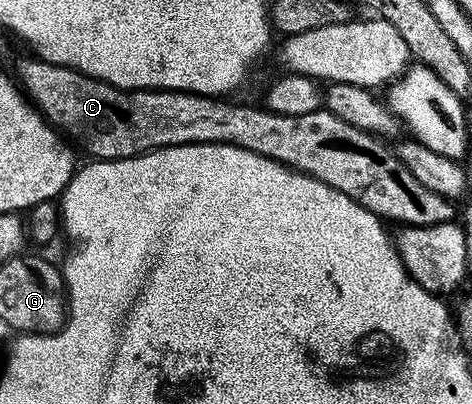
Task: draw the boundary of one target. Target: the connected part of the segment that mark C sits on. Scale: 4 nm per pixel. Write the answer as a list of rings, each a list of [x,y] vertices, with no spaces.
[[[30,56],[19,66],[17,82],[32,106],[43,116],[44,122],[55,127],[80,151],[91,154],[92,159],[113,162],[116,158],[135,158],[138,154],[148,154],[150,150],[163,150],[167,146],[192,146],[209,142],[227,142],[237,148],[245,148],[289,166],[309,178],[324,182],[329,188],[352,198],[361,208],[373,212],[381,220],[404,226],[432,226],[452,221],[456,217],[448,199],[429,192],[409,173],[409,168],[401,164],[394,149],[384,144],[376,135],[361,132],[353,124],[333,116],[326,108],[305,112],[305,116],[281,116],[271,110],[255,106],[234,106],[231,100],[220,100],[206,94],[186,94],[180,90],[122,90],[108,82],[90,78],[88,74],[73,68],[45,62],[38,56]]]

